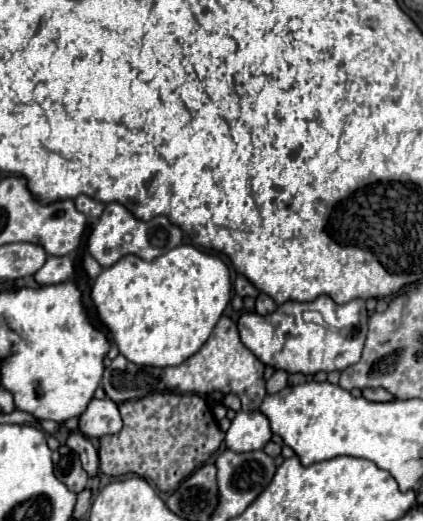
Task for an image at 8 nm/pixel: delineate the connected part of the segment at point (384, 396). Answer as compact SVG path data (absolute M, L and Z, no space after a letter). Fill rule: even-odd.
M362 389L362 395L368 399L368 401L390 401L392 395L384 389Z

